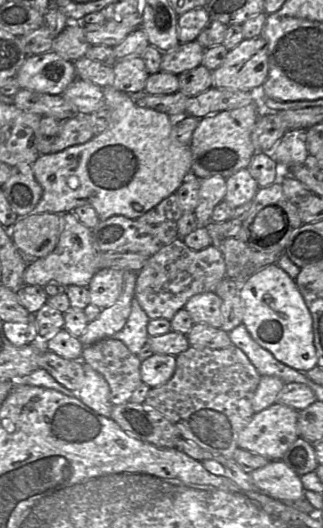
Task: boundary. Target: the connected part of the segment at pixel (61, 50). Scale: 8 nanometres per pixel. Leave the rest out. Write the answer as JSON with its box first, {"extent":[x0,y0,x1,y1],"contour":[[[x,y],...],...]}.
{"extent":[51,22,90,62],"contour":[[[70,22],[66,28],[55,37],[51,51],[60,57],[75,62],[85,57],[90,44],[87,42],[83,25],[78,22]]]}

